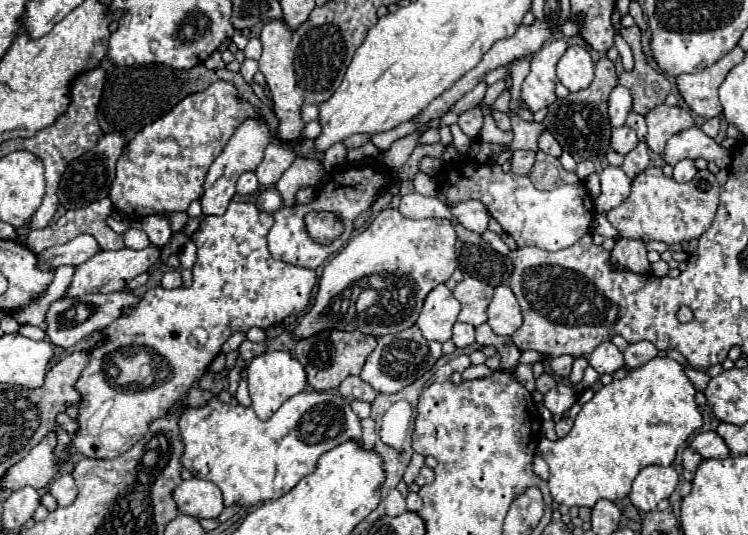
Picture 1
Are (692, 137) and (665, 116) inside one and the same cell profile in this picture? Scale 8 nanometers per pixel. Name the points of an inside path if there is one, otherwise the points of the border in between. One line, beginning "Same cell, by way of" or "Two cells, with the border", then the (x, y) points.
Two cells, with the border (661, 155), (666, 143), (675, 134), (679, 134), (684, 129), (692, 128), (694, 125)

